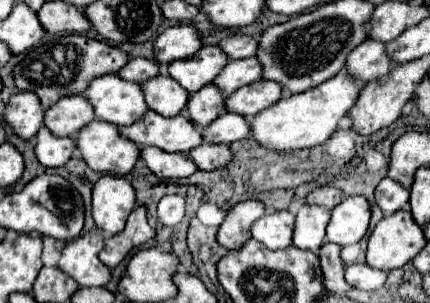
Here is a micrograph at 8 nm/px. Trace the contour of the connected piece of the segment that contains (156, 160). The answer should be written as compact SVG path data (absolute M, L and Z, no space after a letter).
M140 148L140 158L144 160L146 168L158 176L158 178L184 178L192 176L198 168L188 160L186 154L170 154L170 152L160 152L158 148Z

